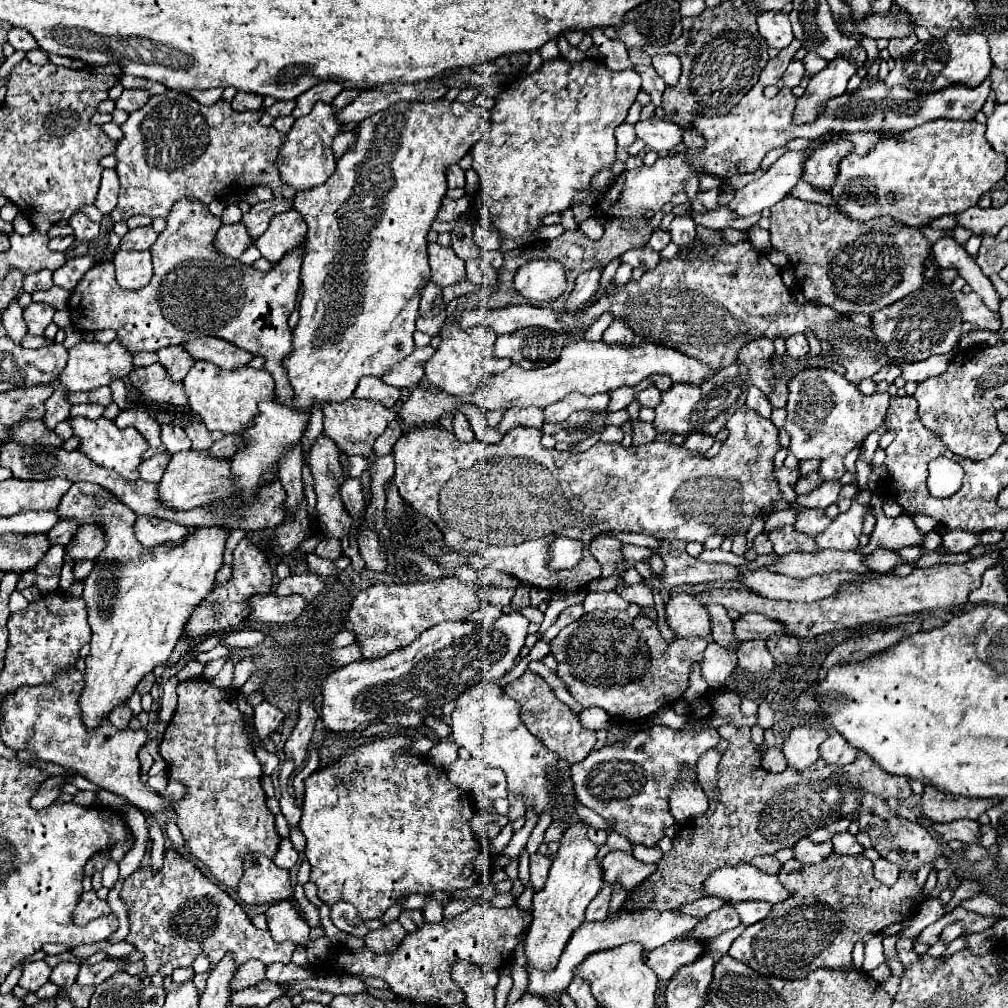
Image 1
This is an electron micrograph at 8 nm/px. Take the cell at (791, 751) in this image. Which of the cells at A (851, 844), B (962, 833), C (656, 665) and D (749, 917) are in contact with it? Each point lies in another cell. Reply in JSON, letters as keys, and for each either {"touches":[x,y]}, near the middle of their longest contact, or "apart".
{"A":"apart","B":"apart","C":"apart","D":"apart"}

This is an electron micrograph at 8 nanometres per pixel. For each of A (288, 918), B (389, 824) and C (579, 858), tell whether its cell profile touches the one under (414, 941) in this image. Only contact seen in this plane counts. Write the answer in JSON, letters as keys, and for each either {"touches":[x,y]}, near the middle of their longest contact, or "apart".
{"A":"apart","B":"apart","C":{"touches":[528,926]}}

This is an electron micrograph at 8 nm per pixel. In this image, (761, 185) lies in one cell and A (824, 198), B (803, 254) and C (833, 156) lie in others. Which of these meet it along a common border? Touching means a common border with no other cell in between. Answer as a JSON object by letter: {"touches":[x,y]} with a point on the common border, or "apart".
{"A":{"touches":[794,185]},"B":{"touches":[779,200]},"C":{"touches":[805,163]}}

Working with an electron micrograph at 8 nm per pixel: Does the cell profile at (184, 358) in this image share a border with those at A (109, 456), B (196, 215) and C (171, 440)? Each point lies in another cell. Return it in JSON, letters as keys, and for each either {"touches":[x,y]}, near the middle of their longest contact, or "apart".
{"A":"apart","B":{"touches":[169,345]},"C":"apart"}

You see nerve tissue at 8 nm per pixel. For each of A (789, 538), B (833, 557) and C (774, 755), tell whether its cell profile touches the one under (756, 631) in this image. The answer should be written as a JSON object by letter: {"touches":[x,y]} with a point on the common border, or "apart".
{"A":"apart","B":"apart","C":"apart"}

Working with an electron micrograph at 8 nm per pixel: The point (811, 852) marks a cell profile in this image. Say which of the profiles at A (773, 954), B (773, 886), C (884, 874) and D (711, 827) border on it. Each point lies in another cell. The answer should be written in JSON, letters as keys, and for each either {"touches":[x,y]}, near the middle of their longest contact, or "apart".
{"A":{"touches":[814,862]},"B":"apart","C":"apart","D":{"touches":[798,840]}}

